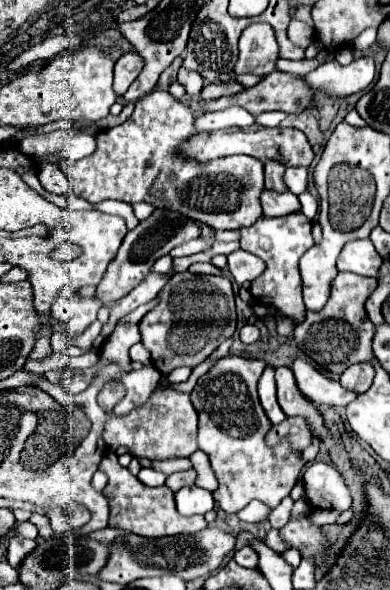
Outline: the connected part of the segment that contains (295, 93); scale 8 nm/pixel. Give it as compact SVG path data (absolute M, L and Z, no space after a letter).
M272 72L260 84L256 84L252 88L246 88L244 92L240 92L236 96L206 100L202 108L204 108L204 112L218 112L218 110L230 108L234 104L234 106L242 106L252 116L258 116L258 114L270 112L270 110L282 110L282 112L288 112L288 114L298 114L312 104L312 98L314 98L314 92L308 88L304 78L298 78L298 76L292 76L292 74L286 74L286 72Z

